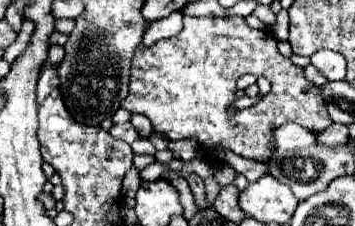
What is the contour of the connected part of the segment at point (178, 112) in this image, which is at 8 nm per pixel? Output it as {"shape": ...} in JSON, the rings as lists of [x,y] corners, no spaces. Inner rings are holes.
{"shape":[[[183,17],[183,31],[171,39],[161,39],[153,47],[143,49],[139,47],[133,57],[131,67],[131,85],[129,95],[121,103],[129,113],[145,115],[155,133],[165,135],[169,141],[179,139],[197,139],[201,151],[217,151],[217,149],[229,149],[241,157],[257,159],[257,161],[269,161],[273,155],[273,129],[295,121],[311,131],[325,131],[331,125],[329,113],[325,109],[325,101],[321,99],[321,87],[311,83],[303,69],[293,65],[287,57],[283,57],[277,51],[277,41],[269,31],[251,29],[245,23],[245,17]],[[251,73],[251,75],[265,75],[269,83],[275,83],[275,89],[271,89],[263,101],[249,109],[235,111],[235,115],[229,115],[227,109],[235,101],[237,91],[237,77]]]}

